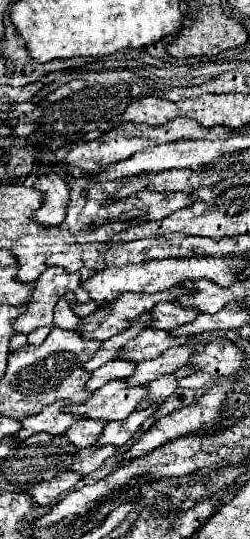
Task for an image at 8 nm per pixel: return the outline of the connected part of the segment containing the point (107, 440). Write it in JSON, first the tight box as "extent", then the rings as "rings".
{"extent":[94,406,158,446],"rings":[[[148,406],[144,410],[134,410],[128,418],[124,418],[124,422],[108,422],[102,430],[102,434],[98,436],[98,440],[94,442],[94,446],[124,446],[134,432],[138,432],[138,428],[142,426],[142,422],[152,416],[156,412],[158,406]]]}

